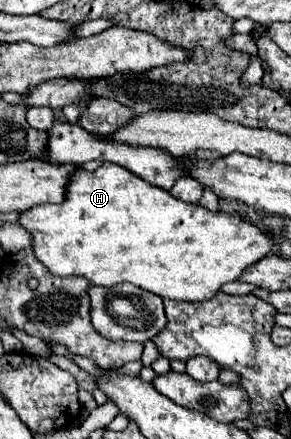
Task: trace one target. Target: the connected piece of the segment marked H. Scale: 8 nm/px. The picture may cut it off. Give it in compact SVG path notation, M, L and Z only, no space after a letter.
M105 162L93 172L77 168L69 180L61 204L33 206L25 210L19 220L19 226L33 236L33 252L37 254L37 260L55 276L81 274L91 284L105 288L119 282L131 282L161 298L203 302L213 298L219 292L219 286L235 282L247 266L273 250L271 236L265 236L253 224L239 220L235 214L213 214L199 204L175 200L169 192L151 186L117 164Z

